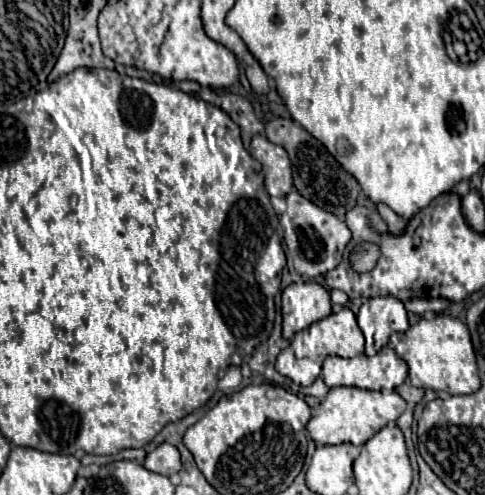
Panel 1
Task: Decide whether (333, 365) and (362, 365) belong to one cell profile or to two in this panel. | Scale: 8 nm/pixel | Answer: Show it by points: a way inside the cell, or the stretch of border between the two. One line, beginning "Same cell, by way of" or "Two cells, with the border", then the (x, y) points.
Same cell, by way of (345, 368)

